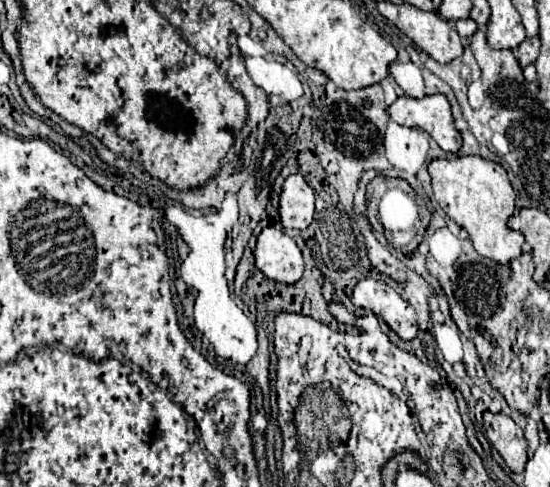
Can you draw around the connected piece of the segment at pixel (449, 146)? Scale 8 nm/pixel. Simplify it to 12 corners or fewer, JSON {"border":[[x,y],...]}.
{"border":[[402,95],[388,107],[398,125],[426,131],[446,153],[462,137],[444,95]]}

